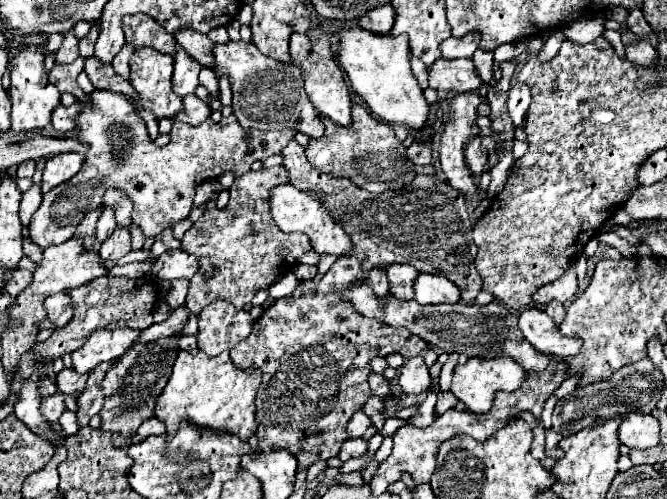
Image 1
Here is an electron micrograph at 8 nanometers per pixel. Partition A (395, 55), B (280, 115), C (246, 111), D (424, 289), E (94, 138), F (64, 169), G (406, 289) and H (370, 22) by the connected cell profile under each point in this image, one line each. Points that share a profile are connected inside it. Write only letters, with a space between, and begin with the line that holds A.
A
B C
D
E
F
G
H

